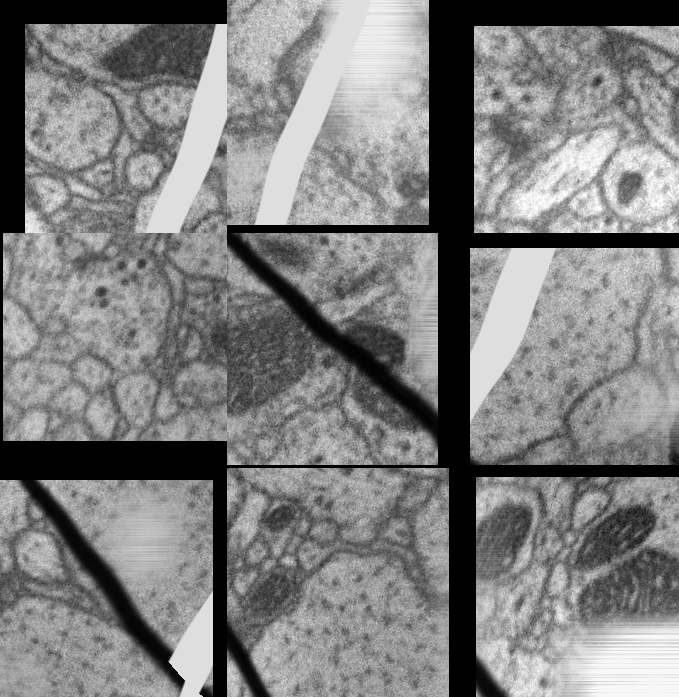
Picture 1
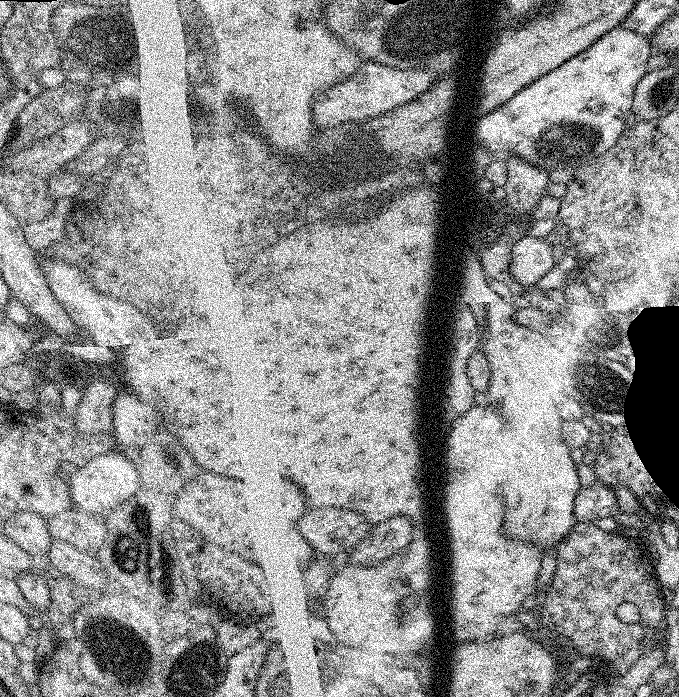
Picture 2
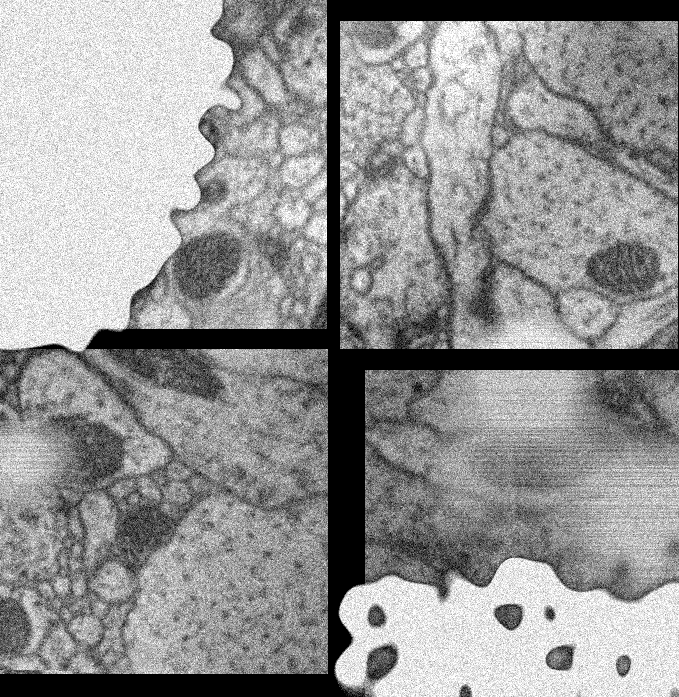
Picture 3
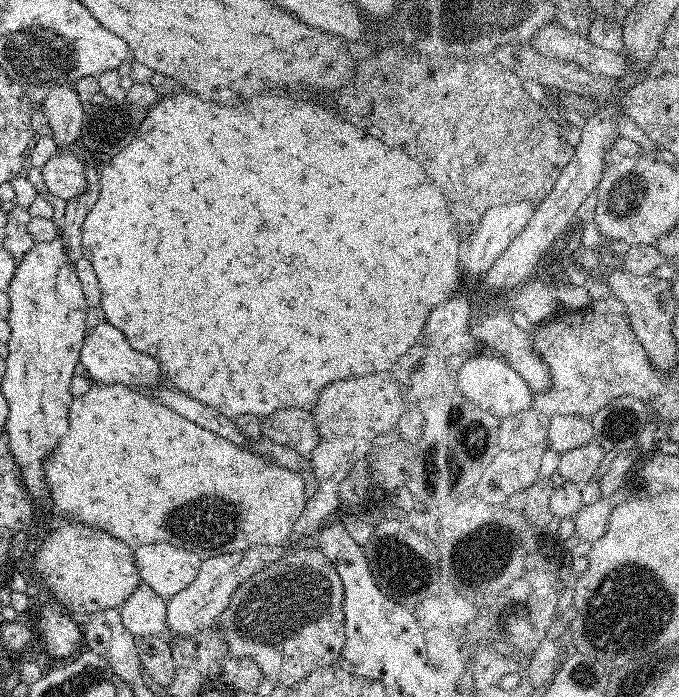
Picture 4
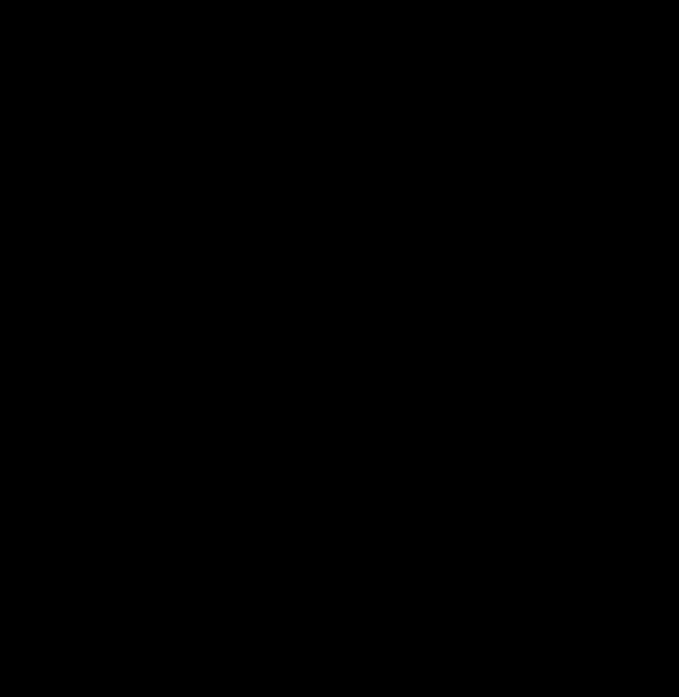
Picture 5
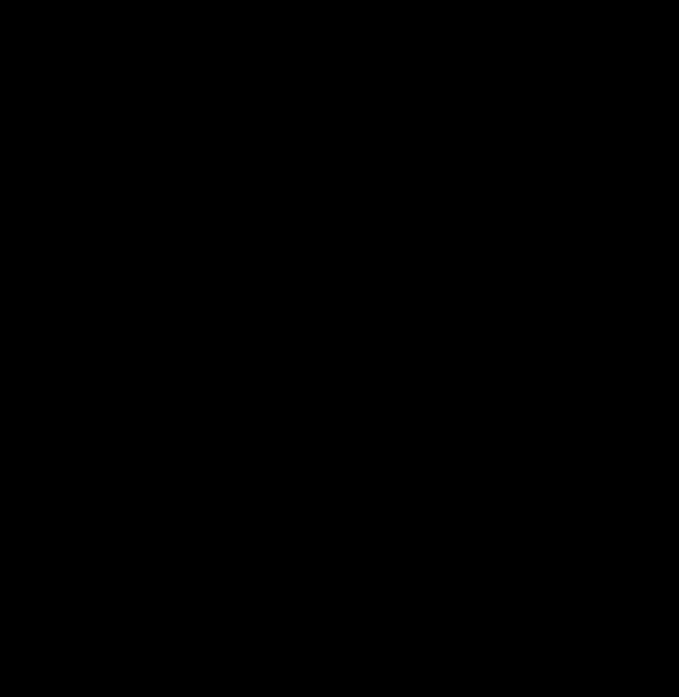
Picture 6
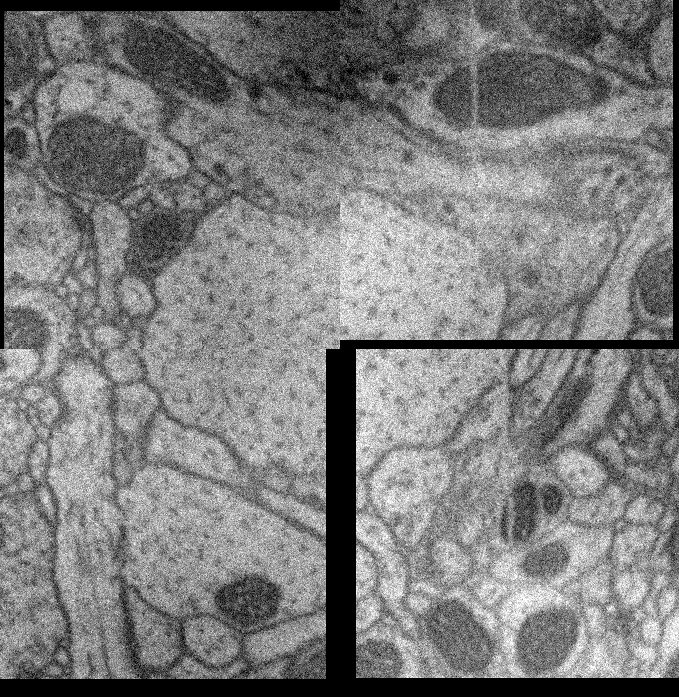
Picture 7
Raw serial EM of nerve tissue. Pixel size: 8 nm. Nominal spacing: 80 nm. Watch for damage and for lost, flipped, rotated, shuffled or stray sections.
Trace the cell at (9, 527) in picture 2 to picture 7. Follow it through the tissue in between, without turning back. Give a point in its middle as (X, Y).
(648, 509)

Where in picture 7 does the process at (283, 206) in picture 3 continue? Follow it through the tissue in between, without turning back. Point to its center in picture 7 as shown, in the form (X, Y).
(632, 587)

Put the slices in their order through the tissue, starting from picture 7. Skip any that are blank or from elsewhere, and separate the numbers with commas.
7, 3, 4, 2, 1

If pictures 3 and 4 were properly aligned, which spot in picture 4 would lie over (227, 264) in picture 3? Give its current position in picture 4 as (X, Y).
(501, 561)

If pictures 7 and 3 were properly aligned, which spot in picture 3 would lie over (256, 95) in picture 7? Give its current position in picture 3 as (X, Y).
(244, 391)

